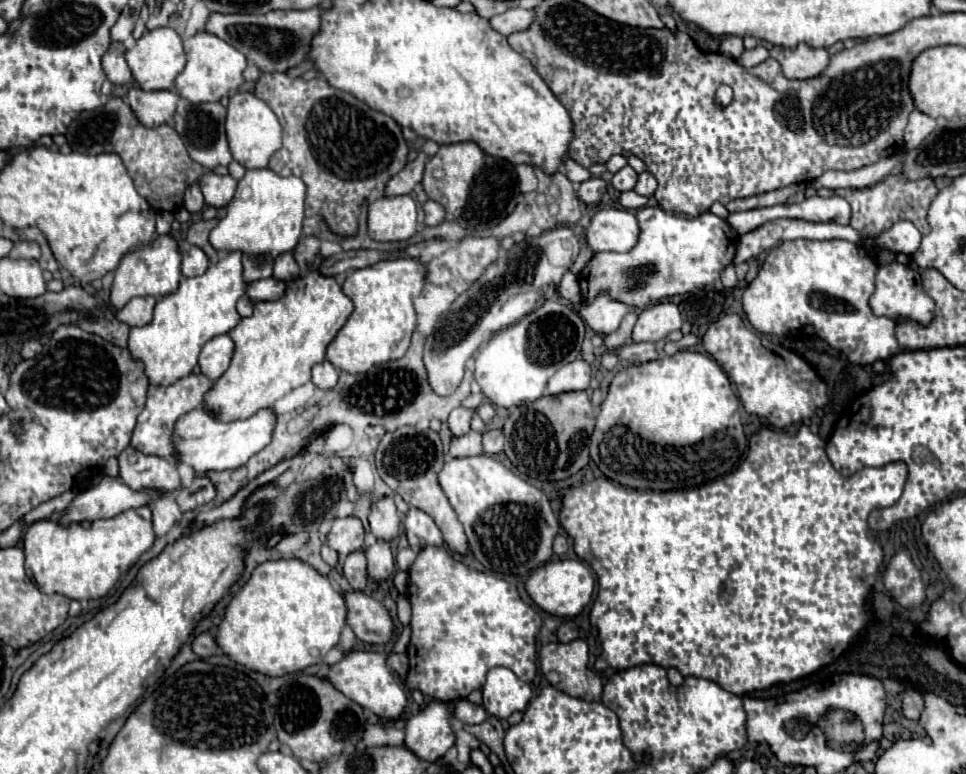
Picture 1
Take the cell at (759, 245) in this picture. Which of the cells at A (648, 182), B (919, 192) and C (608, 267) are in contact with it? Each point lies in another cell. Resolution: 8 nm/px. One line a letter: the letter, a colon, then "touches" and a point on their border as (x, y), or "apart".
A: apart
B: touches (856, 231)
C: touches (736, 249)

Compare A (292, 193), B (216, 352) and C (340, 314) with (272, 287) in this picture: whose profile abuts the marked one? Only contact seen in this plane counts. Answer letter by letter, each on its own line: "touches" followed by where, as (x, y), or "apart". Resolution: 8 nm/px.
A: touches (260, 279)
B: apart
C: touches (273, 300)

